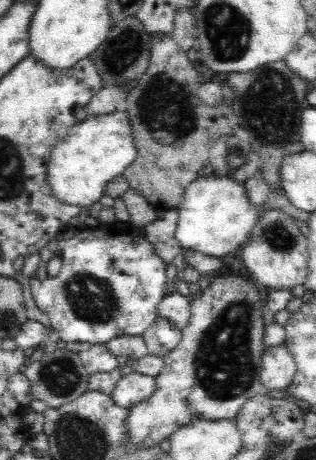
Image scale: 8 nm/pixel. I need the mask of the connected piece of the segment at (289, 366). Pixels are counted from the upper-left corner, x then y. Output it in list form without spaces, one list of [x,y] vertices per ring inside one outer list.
[[[285,343],[265,348],[260,368],[264,389],[284,390],[297,370],[295,359]]]

